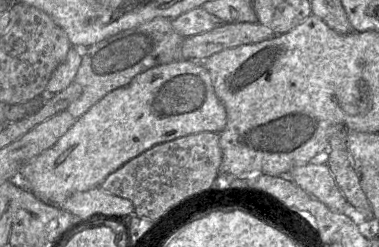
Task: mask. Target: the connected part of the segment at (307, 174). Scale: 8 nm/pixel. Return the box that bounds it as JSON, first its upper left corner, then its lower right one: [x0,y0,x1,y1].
[288,163,351,214]

